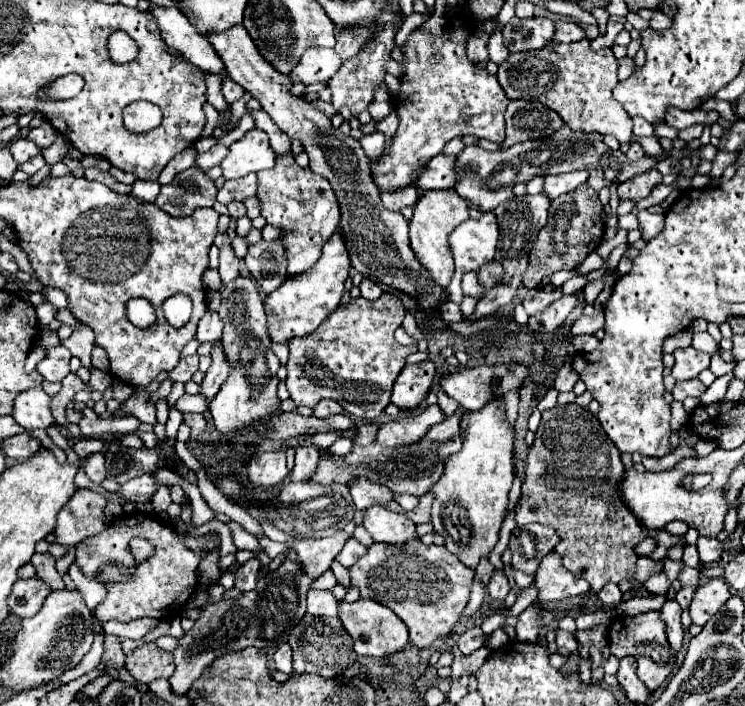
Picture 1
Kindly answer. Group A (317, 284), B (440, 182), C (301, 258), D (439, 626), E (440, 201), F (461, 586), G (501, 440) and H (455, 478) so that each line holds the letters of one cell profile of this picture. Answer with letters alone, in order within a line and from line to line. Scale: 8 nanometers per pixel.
A
B
C
D F
E
G H

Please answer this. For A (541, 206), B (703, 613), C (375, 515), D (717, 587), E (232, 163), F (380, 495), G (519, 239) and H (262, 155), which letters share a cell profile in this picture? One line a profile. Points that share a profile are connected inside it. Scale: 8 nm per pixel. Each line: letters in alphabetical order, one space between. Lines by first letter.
A G
B D
C
E H
F

